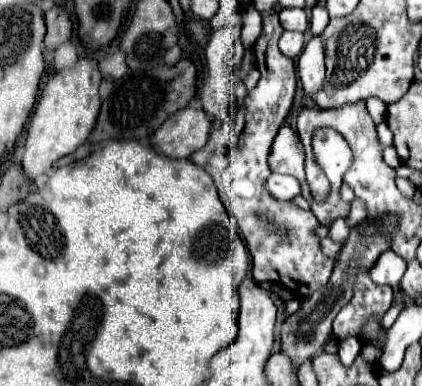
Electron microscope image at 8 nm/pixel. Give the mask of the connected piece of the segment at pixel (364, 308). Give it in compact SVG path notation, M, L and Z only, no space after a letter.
M361 272L357 276L357 282L355 282L355 294L351 298L351 302L343 308L341 316L337 316L333 320L333 334L335 338L347 338L347 336L359 336L359 330L361 330L361 324L371 316L371 314L377 314L379 318L389 310L389 306L393 302L393 290L389 286L377 286L369 280L369 274L367 272Z

